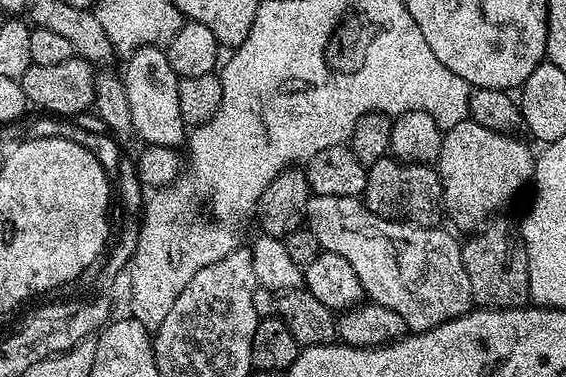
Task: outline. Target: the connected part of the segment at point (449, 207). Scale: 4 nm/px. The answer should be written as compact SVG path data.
M470 120L446 131L437 169L443 181L443 208L449 222L451 218L450 225L456 231L474 232L492 216L506 211L503 209L532 185L536 161L536 155L531 155L519 136L498 134Z

